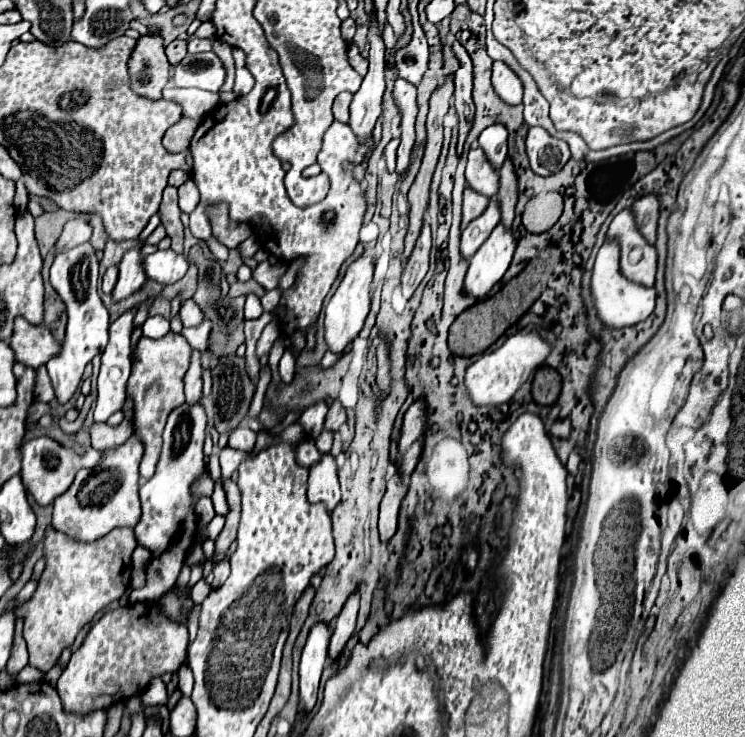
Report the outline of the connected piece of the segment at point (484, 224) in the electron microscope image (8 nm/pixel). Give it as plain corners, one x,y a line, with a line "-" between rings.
493,196
487,210
479,218
475,218
461,234
461,256
469,260
469,256
477,252
477,248
485,242
485,236
489,236
489,232
497,224
499,224
499,206
497,206
497,196

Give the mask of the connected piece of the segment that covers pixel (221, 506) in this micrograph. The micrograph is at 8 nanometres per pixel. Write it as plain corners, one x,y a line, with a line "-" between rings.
221,479
217,480
214,484
215,492
211,496
213,500
213,506
215,506
215,514
227,514
229,512
229,506
227,506
227,500
225,500
225,492
223,492
223,486
221,486

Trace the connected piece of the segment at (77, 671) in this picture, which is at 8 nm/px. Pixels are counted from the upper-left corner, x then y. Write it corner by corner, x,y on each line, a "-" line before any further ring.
155,602
131,604
105,612
87,634
81,648
71,654
69,664
56,684
65,710
85,716
93,710
107,710
123,698
137,696
153,678
179,670
187,658
187,644
187,624
163,618
161,607

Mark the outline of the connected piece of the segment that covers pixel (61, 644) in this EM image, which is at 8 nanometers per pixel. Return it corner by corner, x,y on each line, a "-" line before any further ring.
47,526
43,548
45,570
37,582
33,596
15,608
15,618
23,620
23,638
29,648
29,666
35,666
47,674
51,668
57,666
61,650
73,644
79,630
89,624
101,608
105,608
113,600
119,600
125,594
131,578
131,554
135,548
137,541
133,529
129,527
114,528
95,542
73,542
65,534
55,532
53,526

